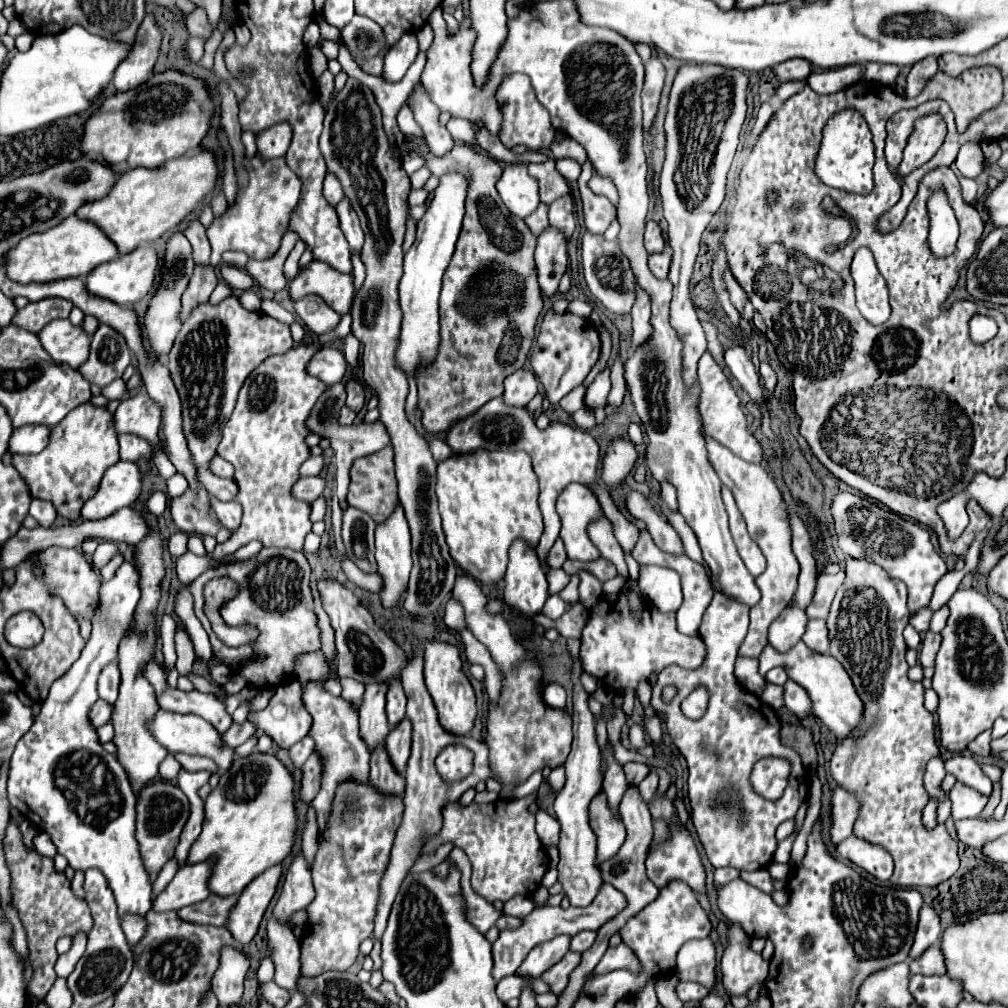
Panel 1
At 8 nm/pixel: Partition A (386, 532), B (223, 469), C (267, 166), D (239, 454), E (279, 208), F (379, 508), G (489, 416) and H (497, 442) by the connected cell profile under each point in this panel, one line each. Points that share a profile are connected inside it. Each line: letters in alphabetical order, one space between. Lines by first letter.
A
B
C E
D
F
G H

